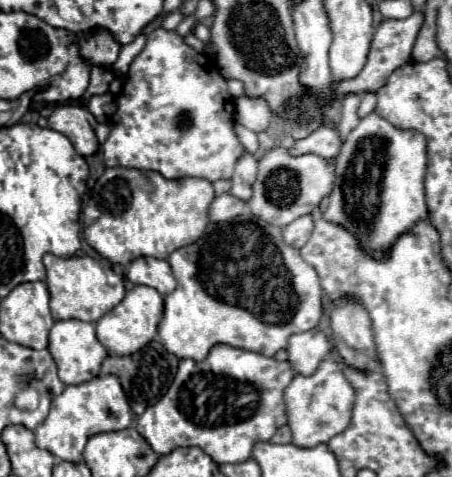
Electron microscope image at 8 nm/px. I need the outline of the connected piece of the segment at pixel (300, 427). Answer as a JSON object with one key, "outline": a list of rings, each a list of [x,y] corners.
{"outline":[[[325,359],[313,375],[309,377],[295,375],[291,385],[287,387],[285,391],[285,407],[289,417],[287,425],[291,427],[293,443],[297,447],[317,447],[347,429],[355,403],[355,391],[345,379],[343,369],[345,369],[343,363]]]}

